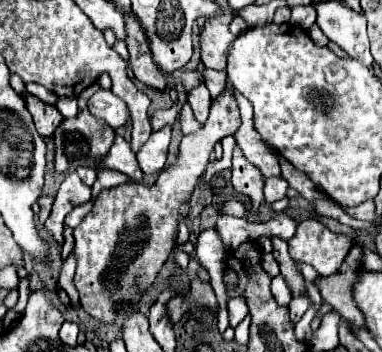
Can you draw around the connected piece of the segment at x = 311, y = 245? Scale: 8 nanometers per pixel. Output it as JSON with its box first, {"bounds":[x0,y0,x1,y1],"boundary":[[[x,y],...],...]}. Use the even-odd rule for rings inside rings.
{"bounds":[288,220,352,276],"boundary":[[[304,220],[296,226],[296,234],[290,238],[288,242],[290,246],[290,256],[296,260],[296,262],[306,262],[306,264],[312,264],[314,270],[322,276],[328,276],[328,274],[334,274],[342,260],[346,258],[352,242],[348,236],[342,236],[342,234],[334,234],[330,232],[326,226],[322,226],[320,222],[316,220]]]}

